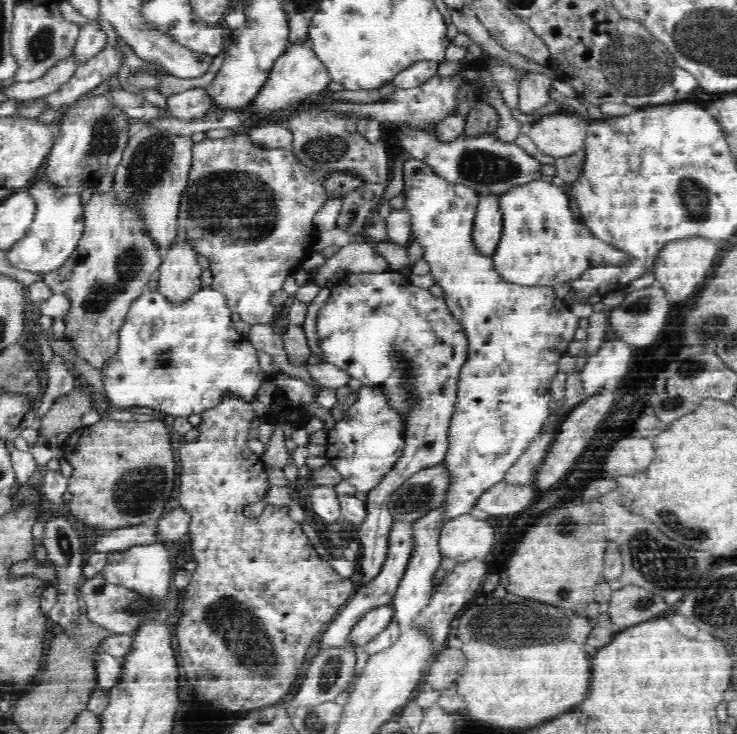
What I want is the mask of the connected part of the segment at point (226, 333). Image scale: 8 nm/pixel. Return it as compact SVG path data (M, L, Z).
M212 285L204 286L200 290L194 291L186 300L182 301L169 300L159 289L152 291L146 289L145 292L140 293L136 300L132 302L130 308L128 308L124 322L119 326L117 349L112 353L112 356L106 357L99 366L98 372L100 372L100 380L102 380L102 392L104 392L101 398L101 406L115 410L126 410L131 406L148 406L152 409L161 410L168 415L174 414L175 417L189 417L191 414L202 413L204 410L212 408L230 393L236 393L236 395L244 397L248 402L254 400L257 389L266 380L267 375L260 367L260 362L256 356L256 347L252 347L246 336L242 336L236 331L236 326L232 322L232 313L228 297L219 289L212 287Z

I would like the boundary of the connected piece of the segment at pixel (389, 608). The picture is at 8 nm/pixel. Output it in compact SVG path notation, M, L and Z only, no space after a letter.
M391 603L381 604L364 613L349 635L357 646L364 646L375 634L382 632L394 620L395 610Z

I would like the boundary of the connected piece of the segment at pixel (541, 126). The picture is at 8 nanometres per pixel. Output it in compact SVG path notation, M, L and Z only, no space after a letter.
M560 110L522 125L520 132L528 135L542 154L562 158L584 146L588 126L586 118Z

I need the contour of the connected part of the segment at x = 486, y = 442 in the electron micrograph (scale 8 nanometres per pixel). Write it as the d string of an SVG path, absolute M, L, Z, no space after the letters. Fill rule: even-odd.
M416 159L407 160L404 163L404 185L406 191L406 203L405 206L410 210L412 214L413 224L413 237L414 240L420 243L425 248L424 260L430 263L430 268L433 276L433 280L436 280L436 284L439 284L444 290L444 299L447 300L450 305L451 312L458 318L458 320L464 323L464 329L466 329L468 335L470 354L462 367L459 374L459 381L457 384L457 397L454 405L454 412L450 419L450 424L447 432L447 451L443 460L443 463L448 468L451 474L451 481L449 489L445 494L443 505L441 506L441 513L437 520L436 531L442 535L444 526L450 522L450 520L456 517L468 514L476 508L480 496L488 490L495 482L505 478L505 472L510 468L511 464L522 454L522 451L526 448L526 445L538 434L540 427L544 424L544 421L550 416L549 410L549 386L552 375L558 370L557 363L561 356L566 354L568 344L574 340L574 331L578 328L578 316L575 316L570 310L570 304L566 302L565 298L556 296L552 286L520 286L518 284L510 284L500 278L500 275L495 271L493 267L493 260L491 258L482 258L475 253L472 246L472 234L471 228L475 210L477 204L482 198L473 190L464 186L450 183L446 180L440 179L433 172L433 169L428 164Z

